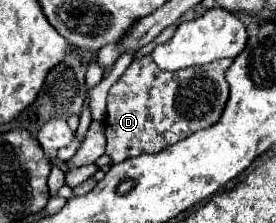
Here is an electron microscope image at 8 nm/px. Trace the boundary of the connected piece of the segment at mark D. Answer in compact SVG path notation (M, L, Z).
M144 56L140 60L134 60L128 70L120 76L120 80L110 88L108 92L108 104L106 104L106 154L112 158L112 162L122 162L140 154L156 154L164 150L166 146L172 146L186 136L194 134L196 130L208 128L218 122L224 104L228 100L228 84L224 80L226 68L230 68L230 60L218 60L210 66L198 66L198 68L186 68L178 70L178 74L166 74L164 70L158 70L154 62L150 62L150 56Z

